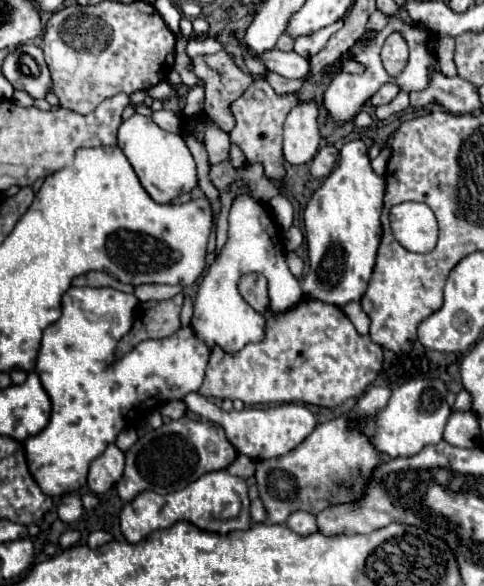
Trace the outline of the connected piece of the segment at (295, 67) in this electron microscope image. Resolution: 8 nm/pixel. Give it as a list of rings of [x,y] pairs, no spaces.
[[[272,49],[272,51],[266,51],[264,57],[262,57],[262,63],[286,77],[286,79],[306,79],[310,75],[310,61],[300,57],[296,51],[278,51],[278,49]]]

